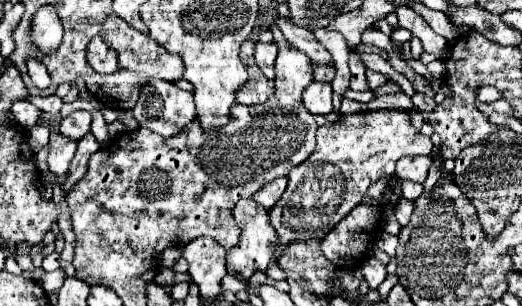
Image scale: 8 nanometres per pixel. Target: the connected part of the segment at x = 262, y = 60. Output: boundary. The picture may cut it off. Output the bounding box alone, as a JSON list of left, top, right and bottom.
[256,42,276,80]

